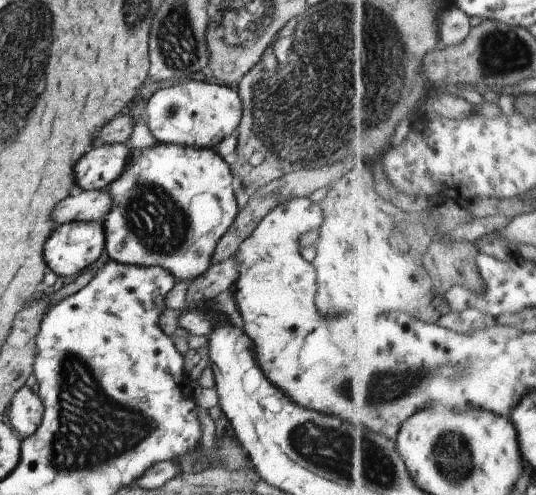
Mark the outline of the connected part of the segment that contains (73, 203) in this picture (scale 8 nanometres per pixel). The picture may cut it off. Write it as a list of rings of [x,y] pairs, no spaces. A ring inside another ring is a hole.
[[[74,188],[54,210],[52,218],[56,224],[74,221],[102,222],[112,210],[112,196],[106,189],[84,192]]]

